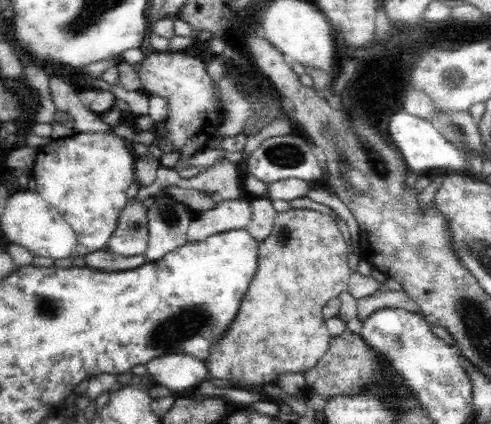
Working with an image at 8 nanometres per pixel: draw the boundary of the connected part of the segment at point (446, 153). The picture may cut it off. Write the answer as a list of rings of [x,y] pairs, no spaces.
[[[398,110],[390,122],[388,122],[388,137],[392,144],[403,155],[403,161],[406,163],[408,173],[420,174],[422,171],[440,168],[451,168],[460,172],[472,173],[470,162],[460,153],[458,149],[452,147],[435,129],[434,126],[422,118],[407,114],[405,110]]]

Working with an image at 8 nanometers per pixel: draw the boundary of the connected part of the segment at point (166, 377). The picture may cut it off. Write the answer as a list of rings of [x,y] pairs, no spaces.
[[[168,354],[154,357],[147,362],[147,368],[156,384],[171,391],[187,392],[208,380],[206,365],[190,354]]]

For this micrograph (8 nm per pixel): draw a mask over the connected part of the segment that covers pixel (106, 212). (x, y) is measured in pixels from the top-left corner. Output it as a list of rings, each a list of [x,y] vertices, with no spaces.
[[[92,132],[75,133],[66,138],[52,139],[48,144],[37,148],[32,176],[35,178],[39,196],[50,204],[76,233],[75,255],[86,257],[87,254],[102,250],[117,227],[117,218],[129,200],[128,188],[137,182],[135,175],[136,154],[124,138],[114,133]]]

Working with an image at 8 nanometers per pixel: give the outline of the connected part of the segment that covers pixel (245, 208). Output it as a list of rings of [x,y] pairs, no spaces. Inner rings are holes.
[[[246,195],[240,200],[220,200],[214,209],[201,211],[188,227],[187,242],[200,243],[221,231],[246,229],[251,219],[250,202],[254,198]]]

